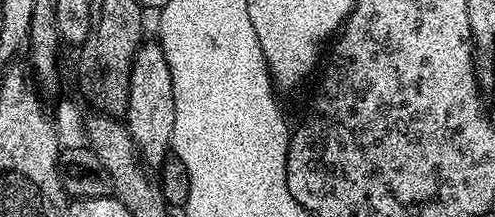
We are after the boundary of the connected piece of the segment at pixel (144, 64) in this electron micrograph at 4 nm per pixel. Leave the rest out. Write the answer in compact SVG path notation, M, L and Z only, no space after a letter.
M151 41L138 48L132 77L130 78L130 92L128 93L128 109L124 122L138 147L147 168L161 168L172 148L172 121L176 121L176 105L174 104L174 90L172 89L172 73L168 61L164 57L164 49L157 42Z

